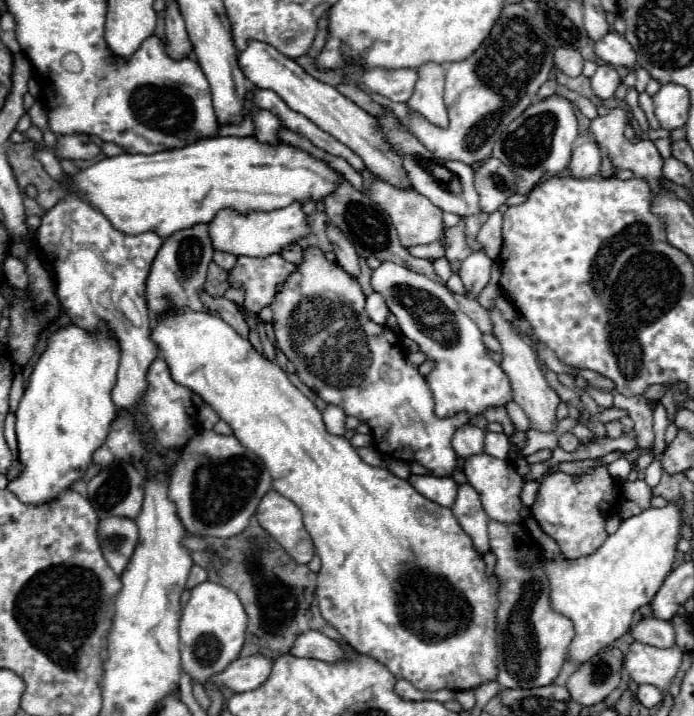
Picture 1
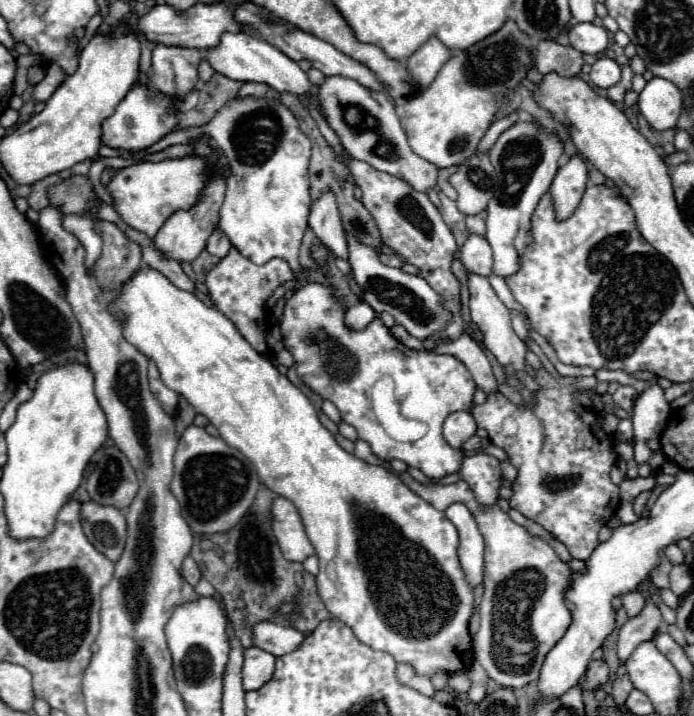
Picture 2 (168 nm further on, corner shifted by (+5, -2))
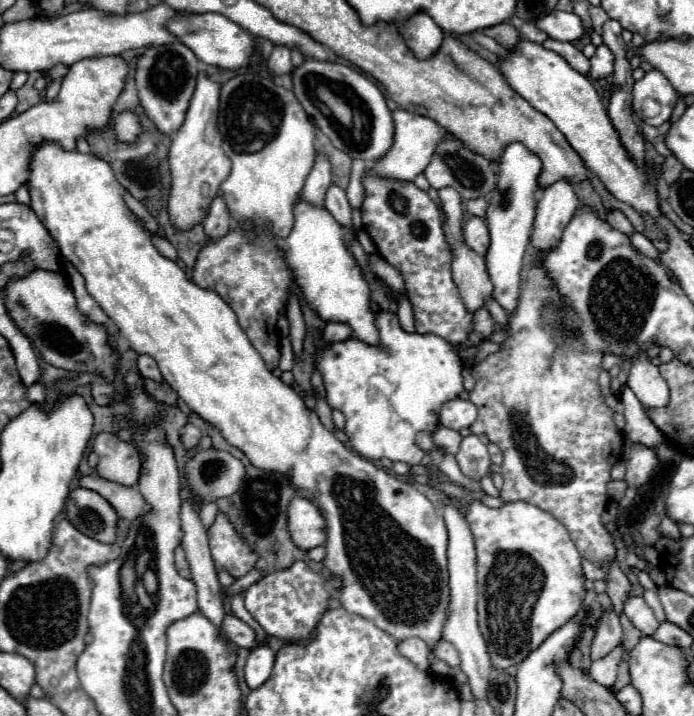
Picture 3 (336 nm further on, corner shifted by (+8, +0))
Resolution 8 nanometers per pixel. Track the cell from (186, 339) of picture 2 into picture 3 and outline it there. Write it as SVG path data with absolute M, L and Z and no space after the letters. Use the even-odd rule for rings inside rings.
M43 141L31 155L27 191L31 209L57 241L63 259L83 275L89 295L107 317L113 319L131 349L151 355L163 379L187 407L217 427L255 467L285 473L297 489L313 493L327 519L327 555L323 563L329 573L339 575L345 583L339 591L341 605L353 615L371 619L397 641L417 635L433 647L441 637L449 603L447 529L439 509L411 483L391 477L353 449L347 449L321 425L317 413L305 405L299 393L265 367L261 355L239 327L235 311L215 291L201 289L187 279L185 271L175 261L159 255L143 219L125 205L125 189L115 181L115 173L107 161L93 153L81 153L77 149L67 151L55 141Z

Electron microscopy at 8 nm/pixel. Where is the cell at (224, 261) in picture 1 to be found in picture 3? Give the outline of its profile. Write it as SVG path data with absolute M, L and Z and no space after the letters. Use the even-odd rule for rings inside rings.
M219 193L219 195L213 199L213 203L211 203L211 207L209 207L209 213L207 213L205 221L203 221L205 233L207 233L209 239L219 239L219 237L223 237L223 235L231 229L231 223L233 223L233 221L231 221L229 209L227 209L227 205L225 205L225 199L223 199L223 195Z

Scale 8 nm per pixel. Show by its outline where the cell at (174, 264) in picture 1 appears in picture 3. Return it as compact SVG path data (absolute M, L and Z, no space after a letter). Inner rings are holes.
M199 71L197 87L187 109L185 123L177 133L171 135L169 149L169 165L171 165L171 195L169 195L169 215L171 223L177 229L191 229L201 223L207 215L211 201L217 197L221 183L227 179L231 171L231 161L223 153L223 139L217 127L219 113L219 91L221 85L213 81L205 71Z

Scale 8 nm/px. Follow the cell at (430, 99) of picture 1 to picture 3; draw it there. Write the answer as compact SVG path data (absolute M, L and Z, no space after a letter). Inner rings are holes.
M423 11L411 15L401 23L401 35L405 37L409 49L421 59L431 57L441 47L443 41L443 31Z

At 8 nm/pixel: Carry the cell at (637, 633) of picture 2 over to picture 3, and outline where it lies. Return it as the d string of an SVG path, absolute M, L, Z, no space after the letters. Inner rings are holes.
M615 647L611 653L607 653L605 657L597 659L591 663L591 667L587 669L587 673L591 675L593 681L597 681L599 685L611 689L613 683L615 683L615 677L617 677L617 665L621 661L621 655L623 655L623 647Z

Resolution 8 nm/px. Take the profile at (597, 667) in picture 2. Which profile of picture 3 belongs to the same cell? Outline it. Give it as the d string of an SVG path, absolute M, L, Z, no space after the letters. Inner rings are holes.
M605 611L597 623L595 637L591 643L591 659L601 659L605 657L611 649L621 645L623 631L619 623L619 615L615 611Z

